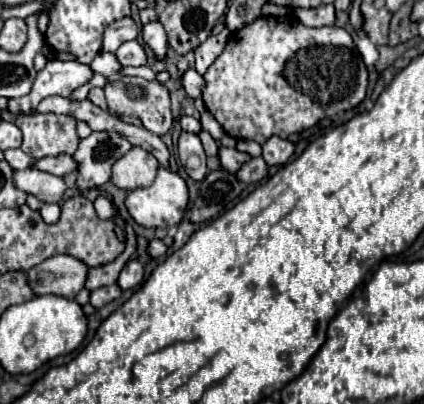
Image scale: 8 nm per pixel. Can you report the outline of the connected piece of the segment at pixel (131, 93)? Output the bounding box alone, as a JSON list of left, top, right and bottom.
[104,77,172,135]

